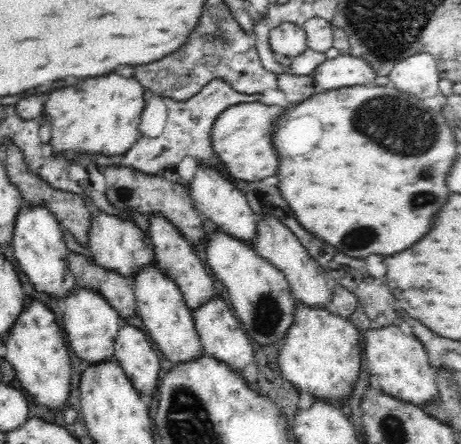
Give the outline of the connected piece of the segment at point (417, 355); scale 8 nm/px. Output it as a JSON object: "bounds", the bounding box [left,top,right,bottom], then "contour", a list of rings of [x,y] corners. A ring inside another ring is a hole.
{"bounds":[363,325,438,405],"contour":[[[403,325],[369,327],[363,353],[370,374],[377,376],[381,391],[414,405],[424,405],[438,396],[436,373],[429,363],[425,346]]]}

